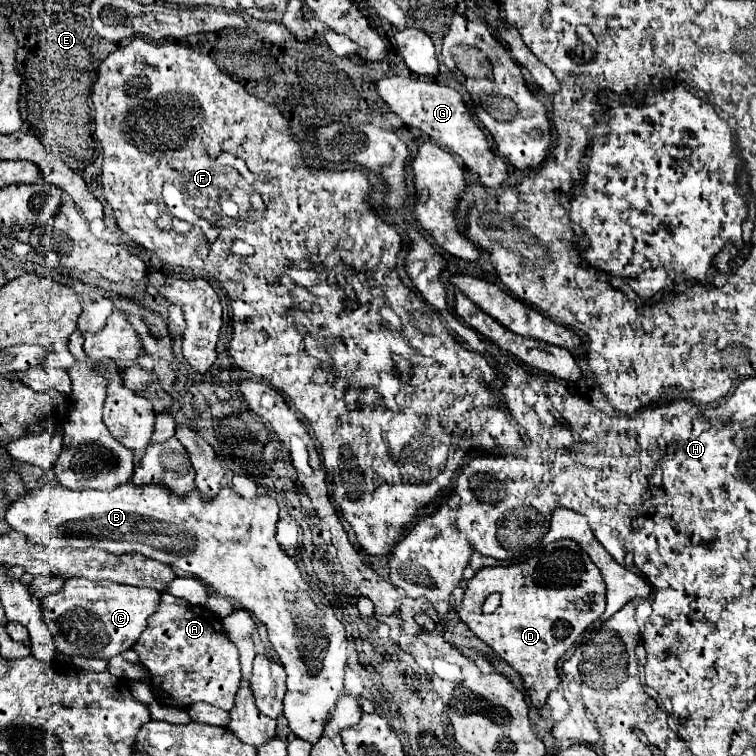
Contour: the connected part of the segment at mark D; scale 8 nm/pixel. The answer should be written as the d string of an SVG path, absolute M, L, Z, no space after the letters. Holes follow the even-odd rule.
M558 540L550 544L550 554L534 556L528 562L512 564L512 566L484 566L480 568L472 580L464 586L464 600L458 606L458 616L468 628L484 640L488 646L494 648L524 680L524 688L528 690L530 702L534 708L542 708L546 702L548 692L558 688L560 676L556 670L558 658L574 646L576 638L596 620L602 616L606 608L606 584L596 568L596 564L580 550L580 546L572 540ZM500 592L502 602L492 614L484 614L482 604L488 594Z

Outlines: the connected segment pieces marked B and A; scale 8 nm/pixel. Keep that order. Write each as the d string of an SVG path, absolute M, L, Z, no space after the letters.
M126 482L118 488L114 488L112 492L100 492L100 490L82 490L82 492L74 492L74 490L68 490L60 484L46 484L44 488L36 488L36 490L30 490L26 492L20 500L12 502L6 510L6 522L12 526L12 530L18 530L22 534L26 534L30 538L30 542L36 542L36 544L42 544L42 546L54 546L54 548L62 548L62 546L70 546L70 548L102 548L106 552L112 552L112 554L130 554L130 552L136 552L136 554L142 554L146 558L152 558L152 560L160 560L168 566L174 566L174 568L180 568L192 576L196 576L198 580L206 582L212 586L212 590L220 596L226 596L226 598L232 598L236 602L242 604L242 608L248 612L252 612L252 616L256 616L266 628L268 628L268 636L270 636L270 642L274 644L274 650L278 652L280 656L280 662L288 674L288 680L286 680L286 696L284 696L284 716L288 718L288 724L290 724L290 730L300 738L300 740L306 740L310 744L316 744L320 738L322 738L322 732L330 720L330 710L334 708L334 702L336 698L342 694L342 674L344 674L344 664L346 664L346 628L344 624L334 616L334 604L330 602L316 602L316 590L304 580L302 572L300 572L300 566L298 562L288 556L278 540L276 540L276 522L278 522L278 502L272 498L272 496L256 496L252 500L246 500L242 496L238 496L232 488L222 488L220 494L212 500L204 498L200 494L200 490L192 490L188 494L178 494L174 490L170 490L168 486L164 484L142 484L142 486L136 486L132 482Z
M164 592L134 652L148 670L150 688L160 704L186 710L194 702L208 702L216 708L232 710L242 678L240 654L208 608Z

